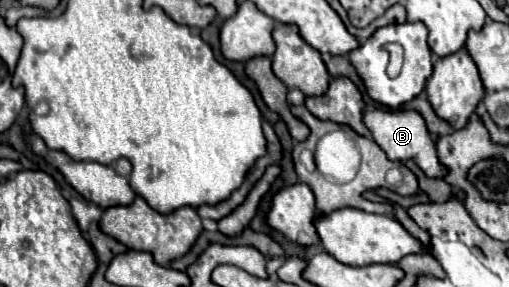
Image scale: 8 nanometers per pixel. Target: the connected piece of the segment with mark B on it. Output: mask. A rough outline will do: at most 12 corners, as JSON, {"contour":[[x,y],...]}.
{"contour":[[415,110],[363,116],[389,160],[411,160],[429,178],[445,168]]}

